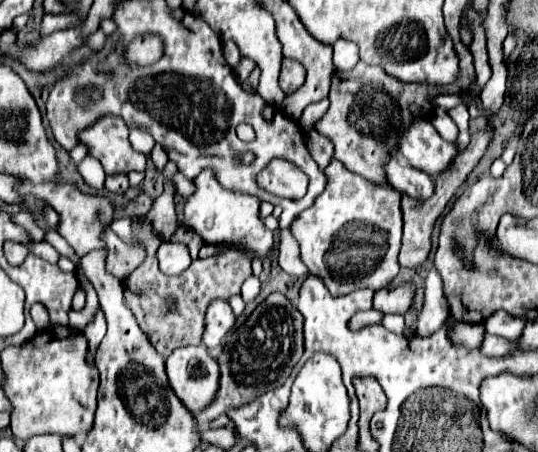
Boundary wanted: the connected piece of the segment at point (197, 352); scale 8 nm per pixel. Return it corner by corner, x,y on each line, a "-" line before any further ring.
180,347
180,353
172,353
166,359
166,375
172,391
176,391
176,397
188,407
190,411
204,409
216,395
218,389
218,363
206,353
206,347

